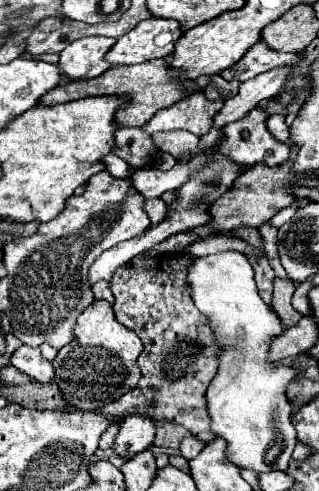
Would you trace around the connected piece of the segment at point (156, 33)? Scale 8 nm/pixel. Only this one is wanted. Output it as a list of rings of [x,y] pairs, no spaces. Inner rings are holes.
[[[152,16],[118,38],[112,50],[106,54],[106,60],[112,64],[130,66],[154,58],[168,58],[180,36],[182,30],[178,28],[178,22]]]

